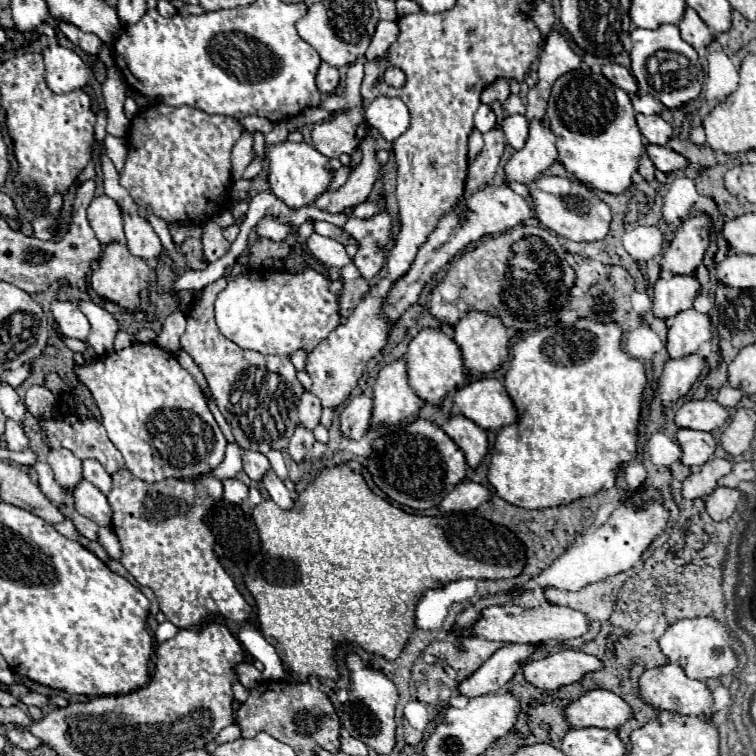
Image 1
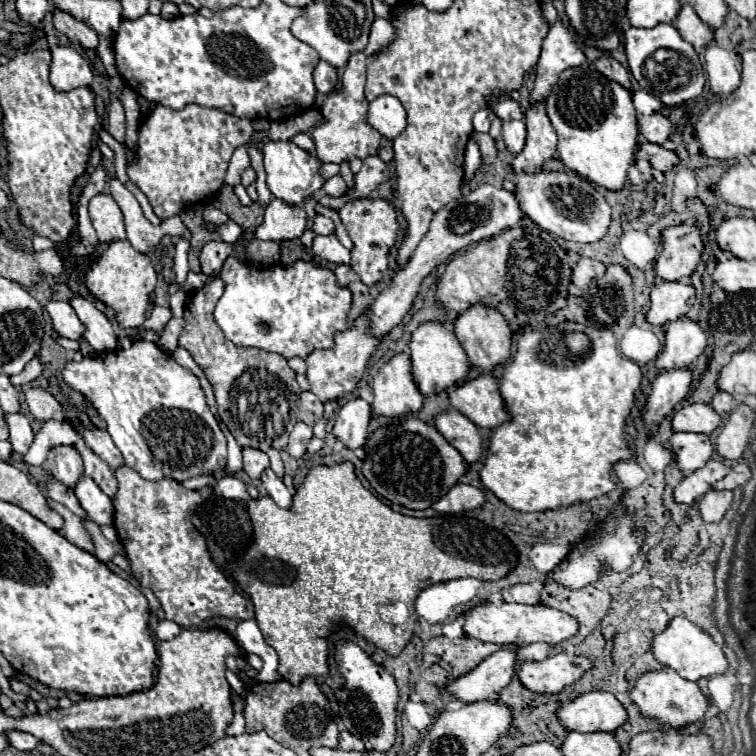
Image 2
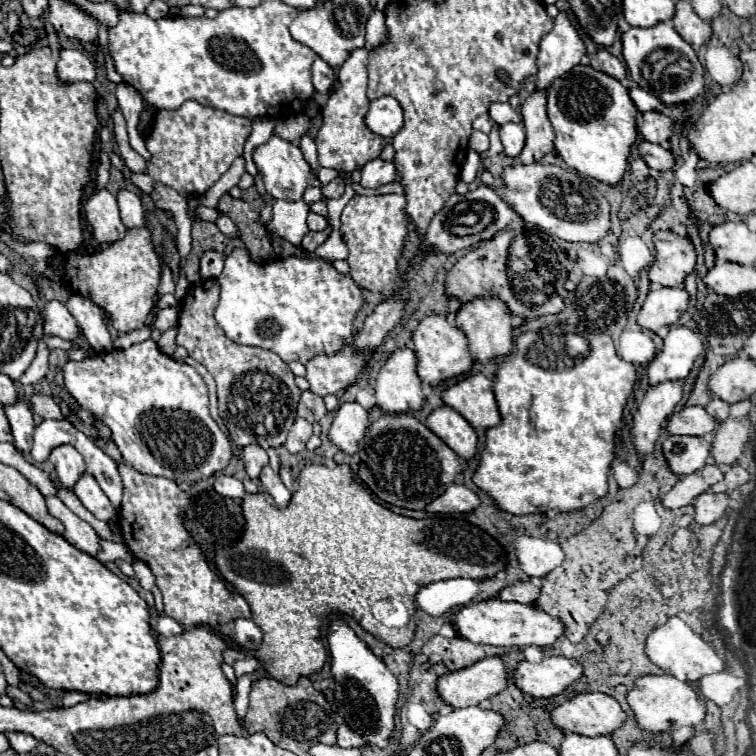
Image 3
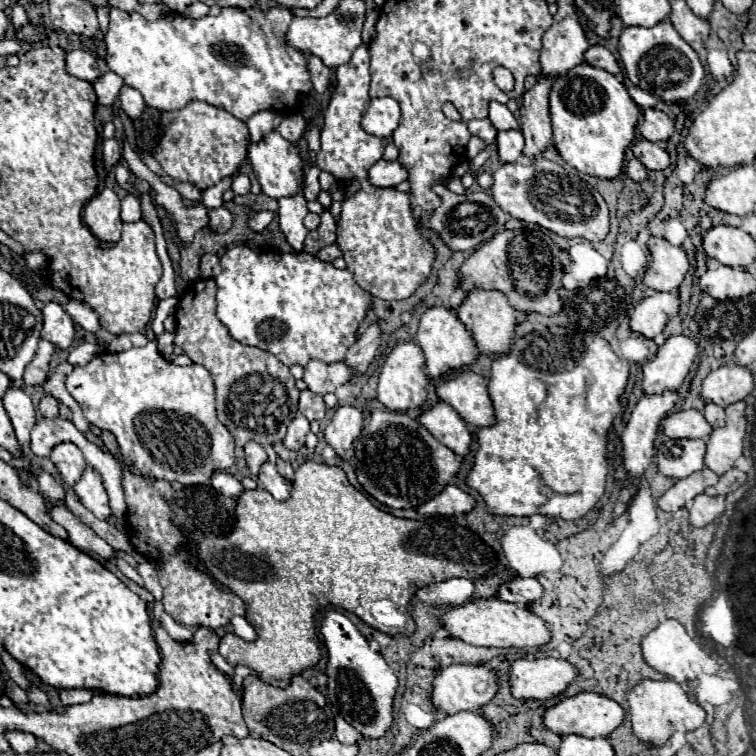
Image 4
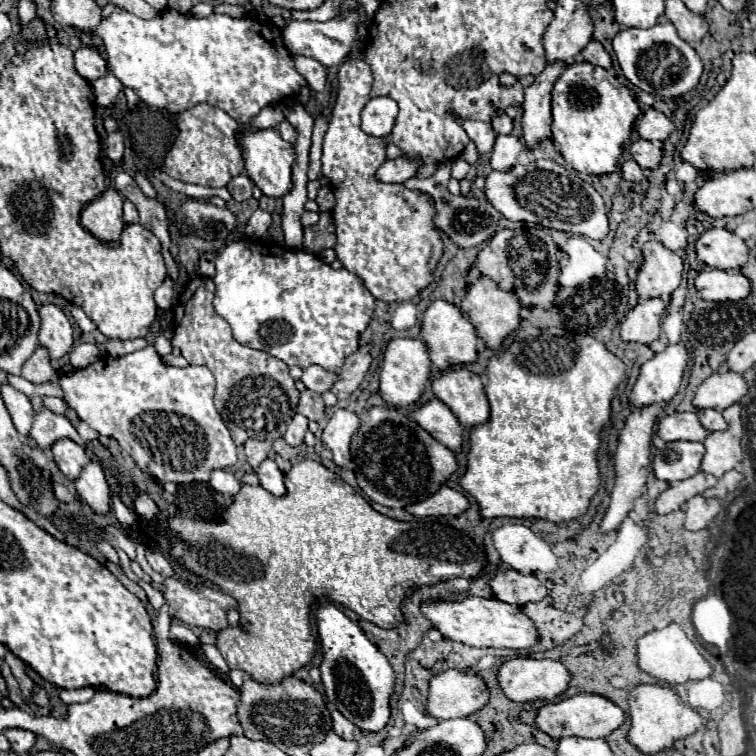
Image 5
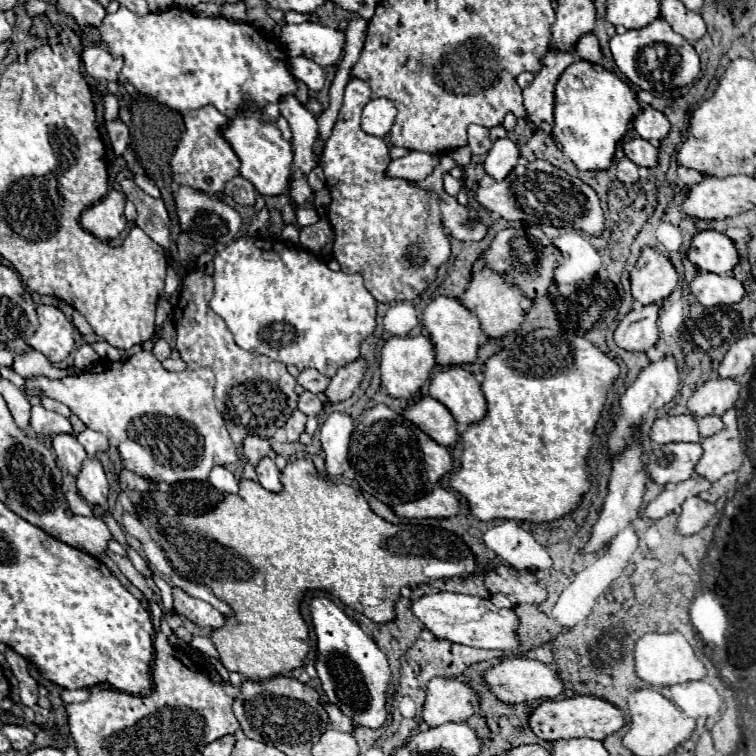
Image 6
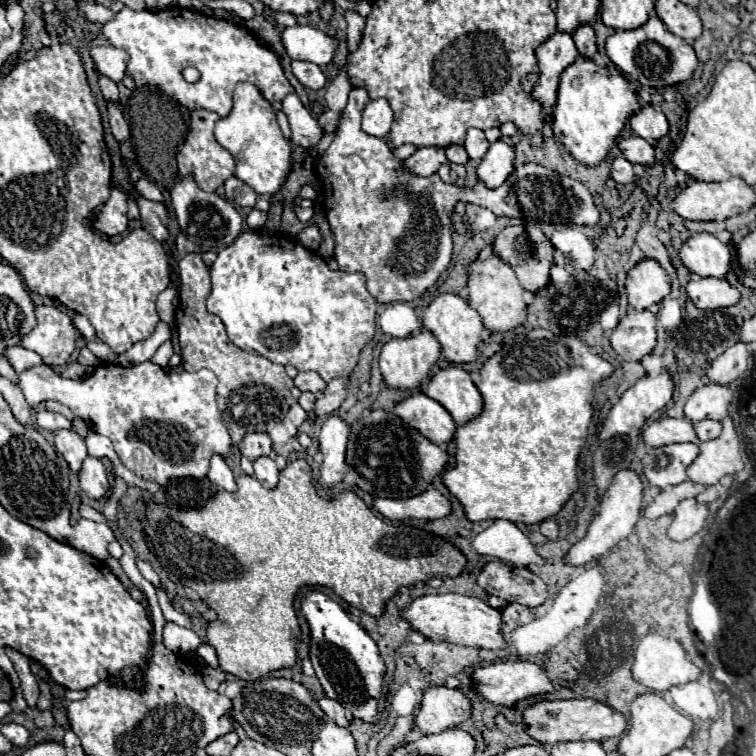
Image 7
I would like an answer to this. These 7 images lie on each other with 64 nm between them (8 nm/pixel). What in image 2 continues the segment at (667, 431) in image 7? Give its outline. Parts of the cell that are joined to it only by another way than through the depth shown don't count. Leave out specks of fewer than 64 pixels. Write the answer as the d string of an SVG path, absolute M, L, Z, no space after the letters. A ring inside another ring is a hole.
M684 404L684 408L680 408L672 418L672 430L712 434L712 430L720 426L720 422L720 414L712 412L708 404Z

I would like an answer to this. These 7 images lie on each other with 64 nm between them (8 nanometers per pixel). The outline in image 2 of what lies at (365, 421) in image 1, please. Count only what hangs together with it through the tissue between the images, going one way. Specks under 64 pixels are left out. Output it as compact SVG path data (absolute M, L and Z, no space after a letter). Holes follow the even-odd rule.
M360 398L348 400L334 422L332 434L344 442L350 450L356 450L364 444L366 434L368 434L368 424L370 424L372 412L370 412L370 404L366 404Z

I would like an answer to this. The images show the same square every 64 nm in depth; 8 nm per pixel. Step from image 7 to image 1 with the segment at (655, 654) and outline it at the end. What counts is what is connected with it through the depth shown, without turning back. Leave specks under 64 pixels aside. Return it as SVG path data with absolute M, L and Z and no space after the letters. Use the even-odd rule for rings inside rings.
M684 618L668 626L658 646L670 664L682 666L688 678L708 680L730 674L736 668L736 656L728 644L728 630L712 618Z

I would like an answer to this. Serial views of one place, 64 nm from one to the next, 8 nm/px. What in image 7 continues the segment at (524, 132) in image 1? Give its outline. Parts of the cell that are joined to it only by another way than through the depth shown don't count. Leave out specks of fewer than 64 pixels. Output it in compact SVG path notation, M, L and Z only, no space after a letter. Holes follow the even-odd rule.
M502 140L494 142L494 144L488 148L486 156L482 158L482 162L480 162L478 170L476 170L478 180L480 180L486 188L490 188L490 190L502 186L504 180L506 180L506 178L510 176L510 172L514 170L512 162L514 162L514 148L508 146L506 142L502 142Z

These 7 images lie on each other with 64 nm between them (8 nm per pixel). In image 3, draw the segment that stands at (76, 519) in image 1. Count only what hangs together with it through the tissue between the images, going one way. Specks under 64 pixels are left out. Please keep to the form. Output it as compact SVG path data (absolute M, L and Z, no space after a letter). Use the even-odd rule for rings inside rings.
M100 540L102 542L102 552L96 556L102 564L106 564L106 562L114 562L114 560L126 560L126 562L130 562L130 564L134 564L134 556L132 556L132 552L128 550L128 546L126 544L112 544L112 542L108 542L108 540Z

